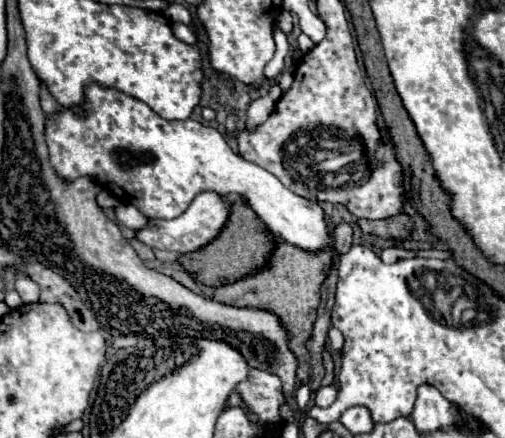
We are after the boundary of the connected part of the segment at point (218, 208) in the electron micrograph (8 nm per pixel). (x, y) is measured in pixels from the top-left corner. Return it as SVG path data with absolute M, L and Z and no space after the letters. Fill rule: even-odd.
M201 192L181 216L177 216L173 220L151 220L149 226L139 230L135 236L139 240L143 240L147 246L151 246L153 250L173 250L179 254L191 254L195 250L211 244L221 234L221 230L225 228L225 224L229 220L229 214L231 214L231 206L227 202L223 202L221 194Z

